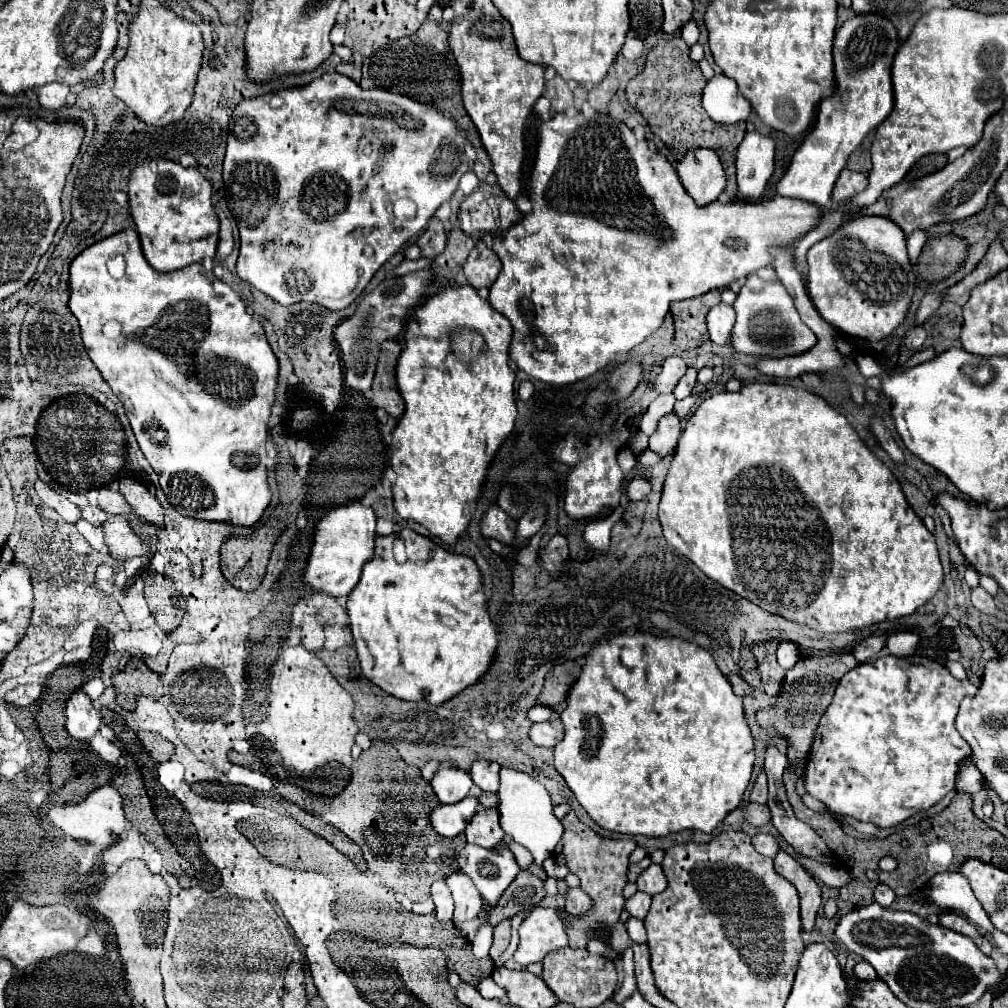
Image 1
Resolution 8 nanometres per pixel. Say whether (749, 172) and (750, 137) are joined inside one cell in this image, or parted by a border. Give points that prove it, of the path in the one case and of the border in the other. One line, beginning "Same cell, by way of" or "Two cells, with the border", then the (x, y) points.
Same cell, by way of (750, 155)

